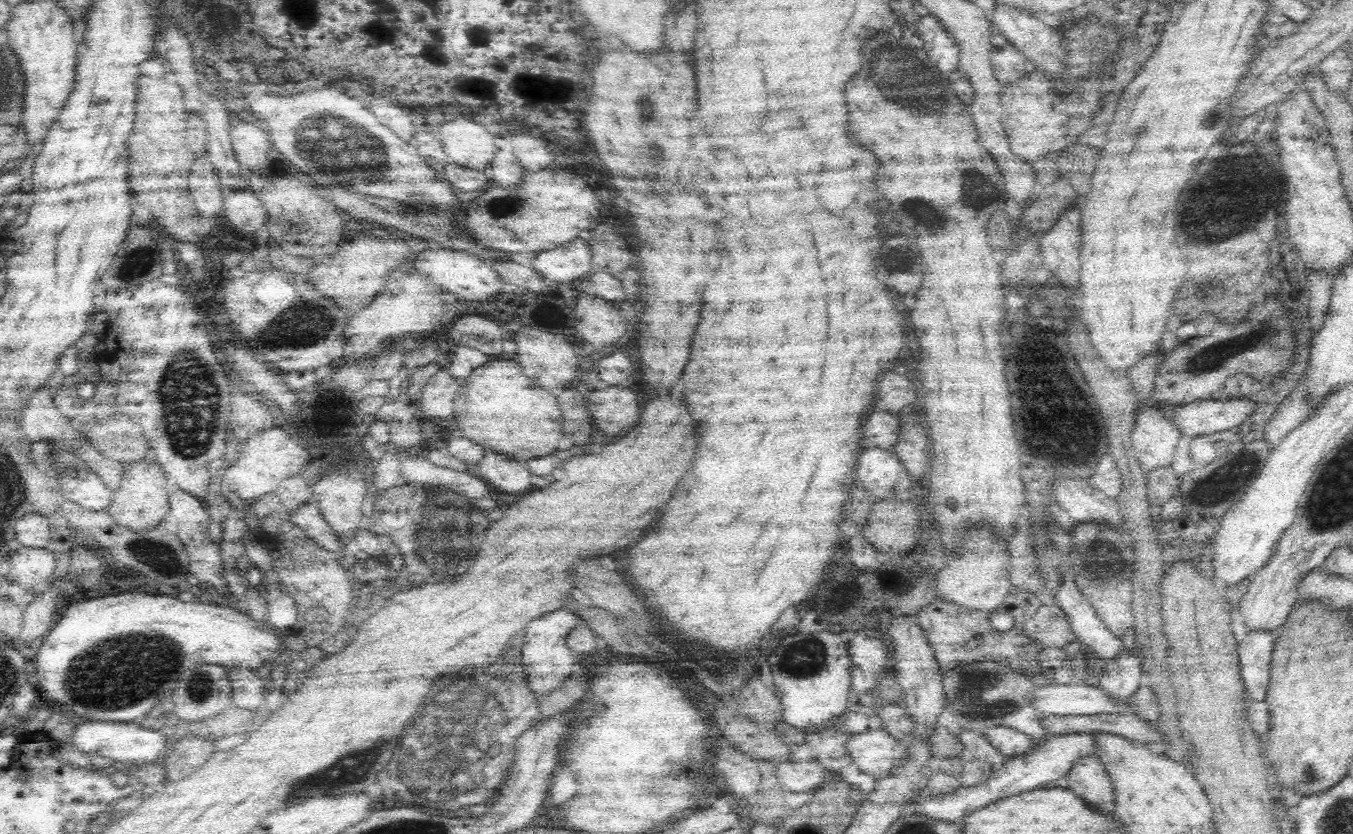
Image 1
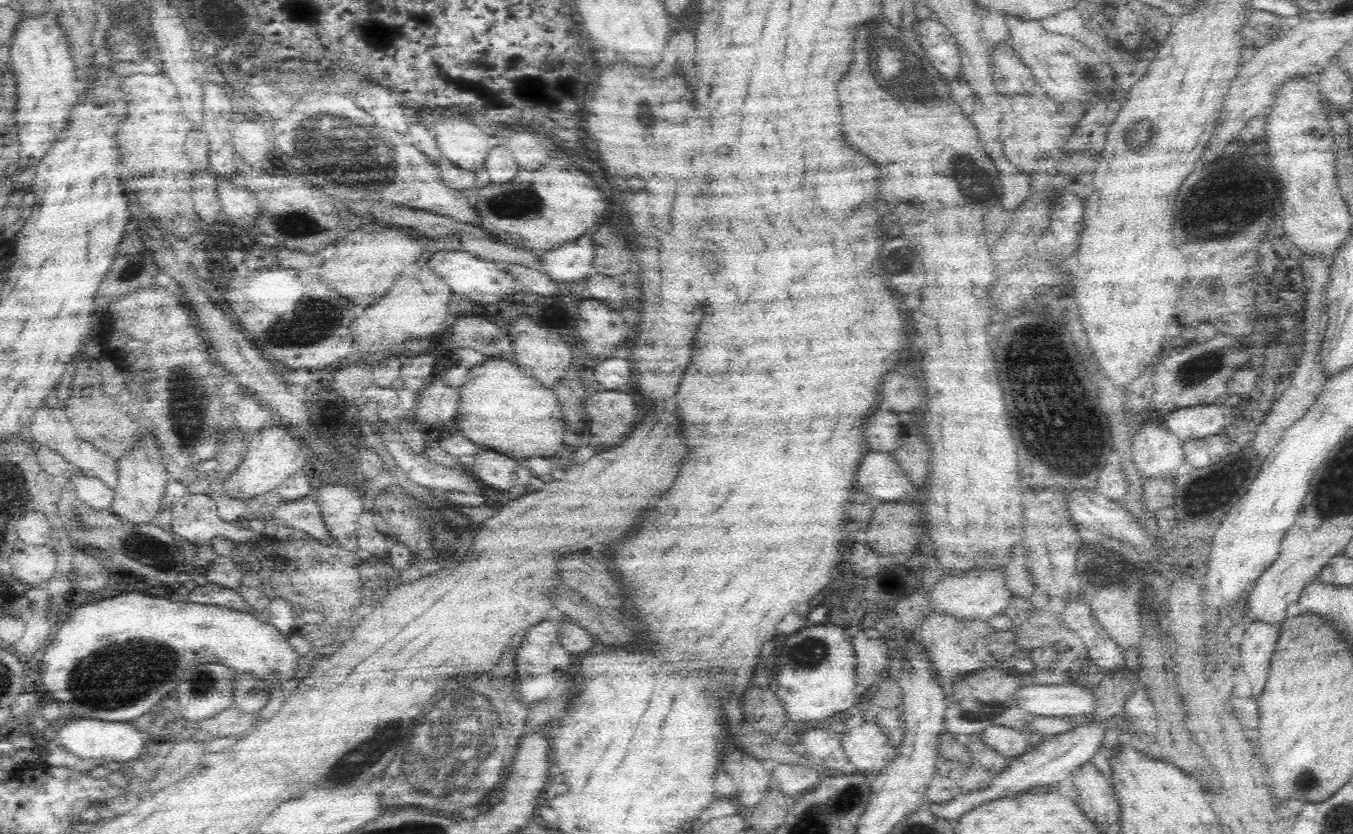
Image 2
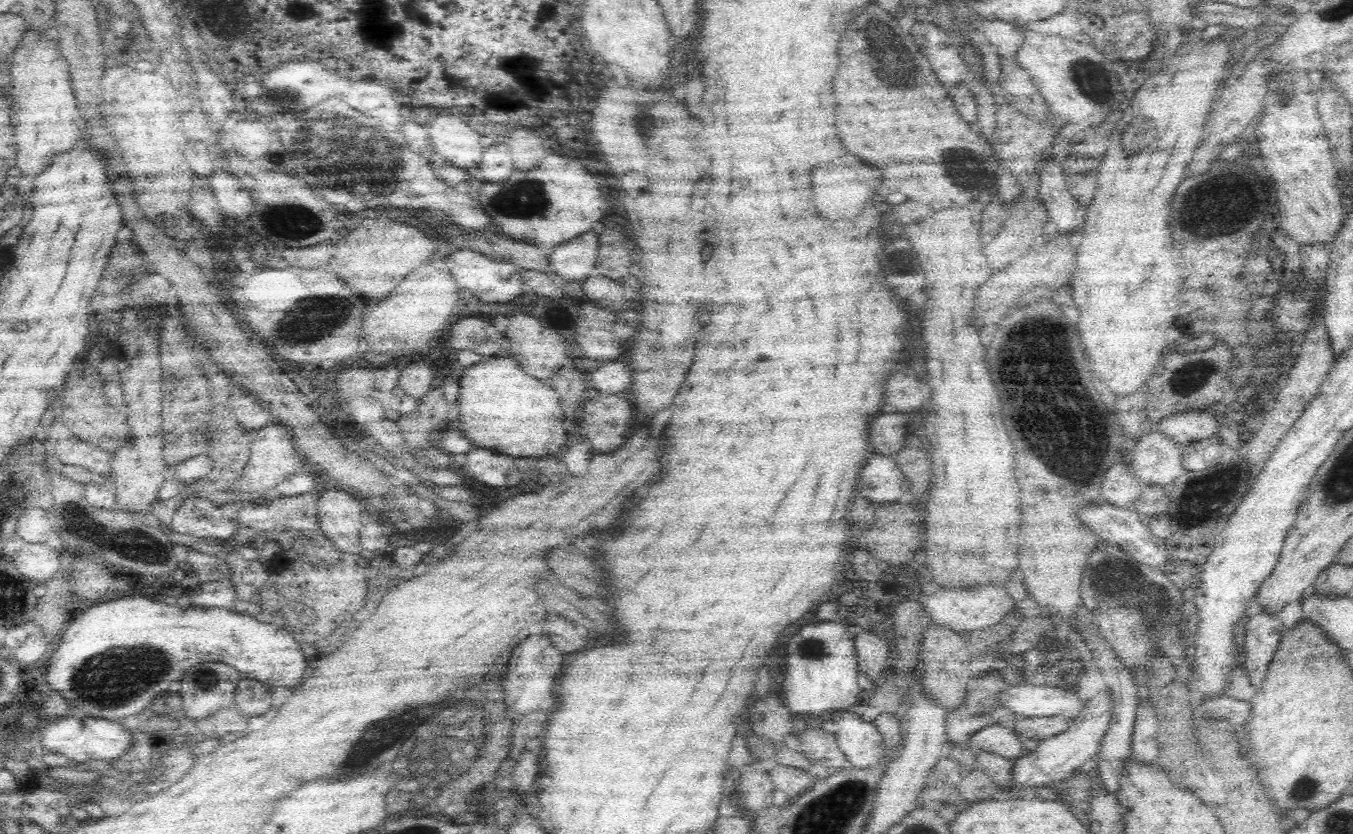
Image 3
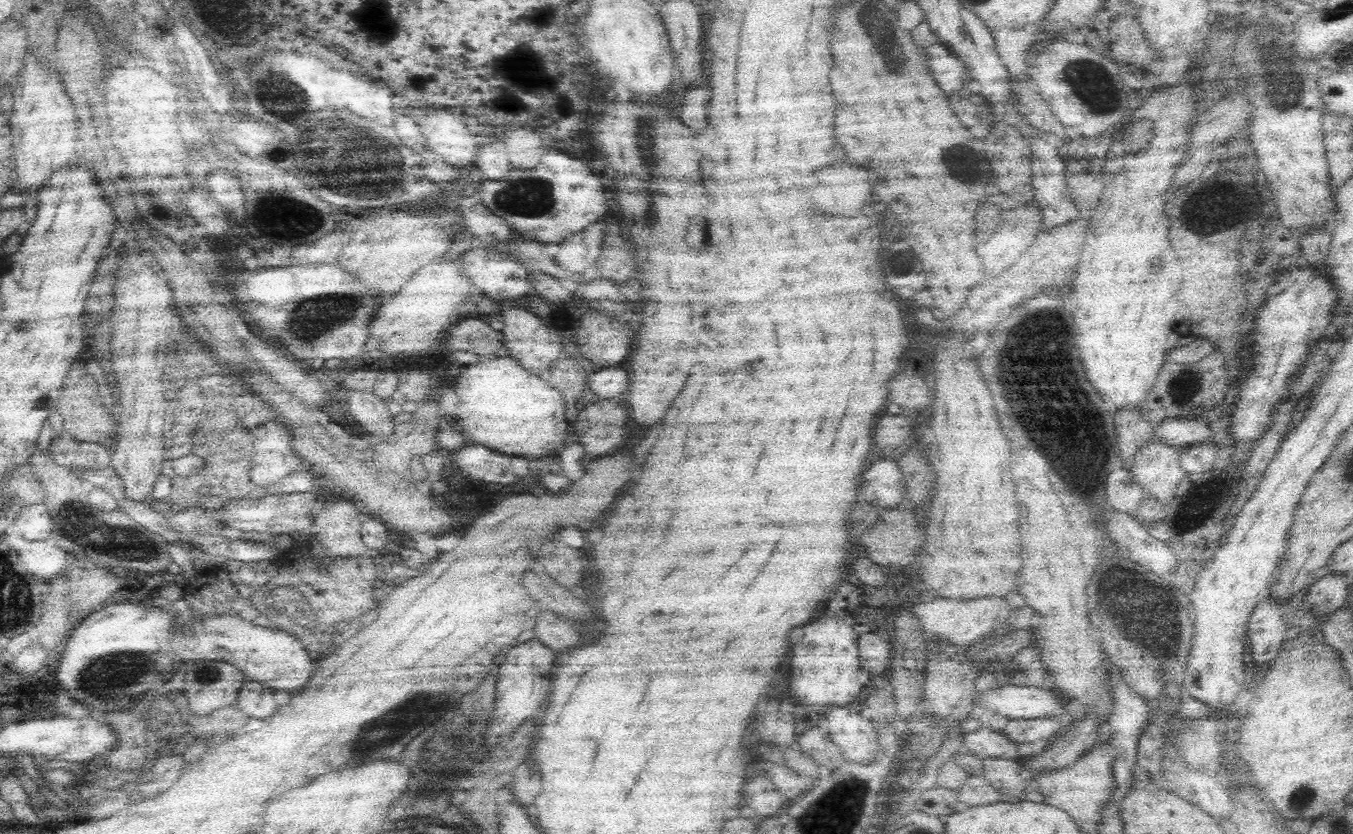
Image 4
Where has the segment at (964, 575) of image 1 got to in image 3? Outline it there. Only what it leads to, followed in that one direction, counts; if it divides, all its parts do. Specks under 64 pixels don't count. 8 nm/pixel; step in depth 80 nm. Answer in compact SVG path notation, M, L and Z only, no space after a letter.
M984 585L978 590L932 590L932 596L926 596L922 602L924 613L928 615L930 627L950 629L956 635L969 635L980 629L987 629L1012 611L1015 603L1009 598L1005 588Z

